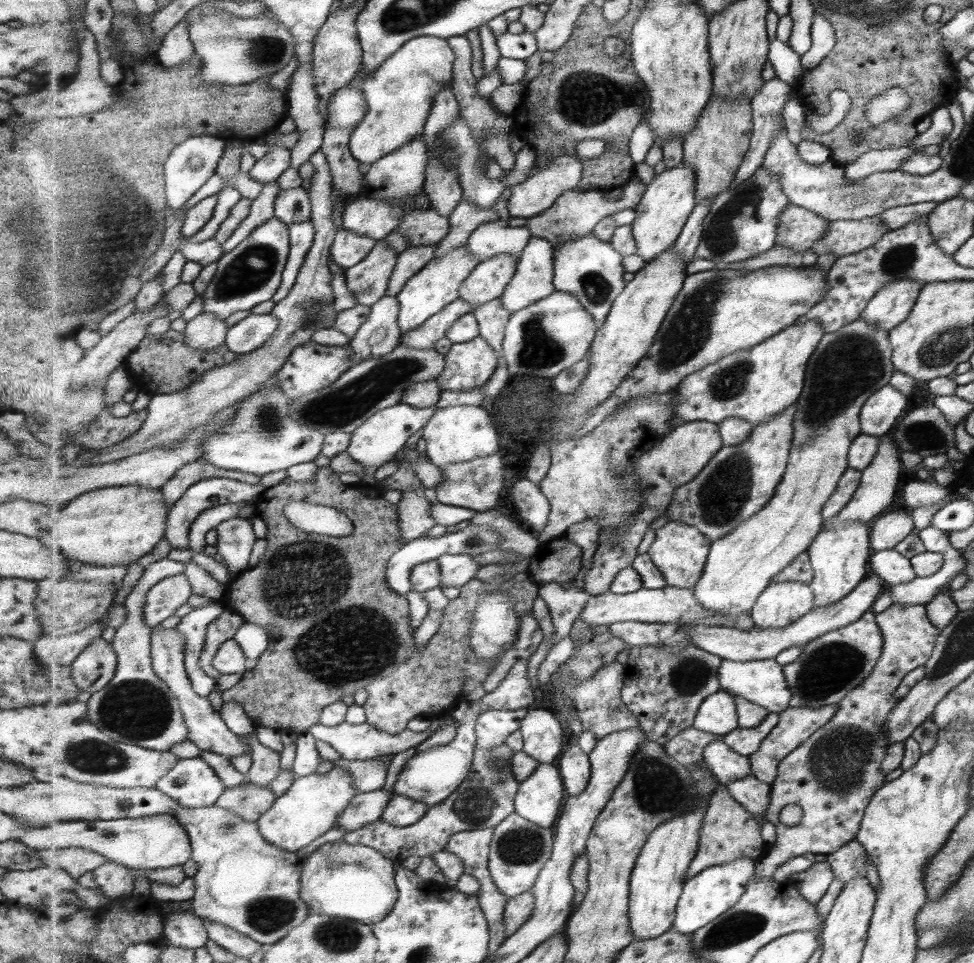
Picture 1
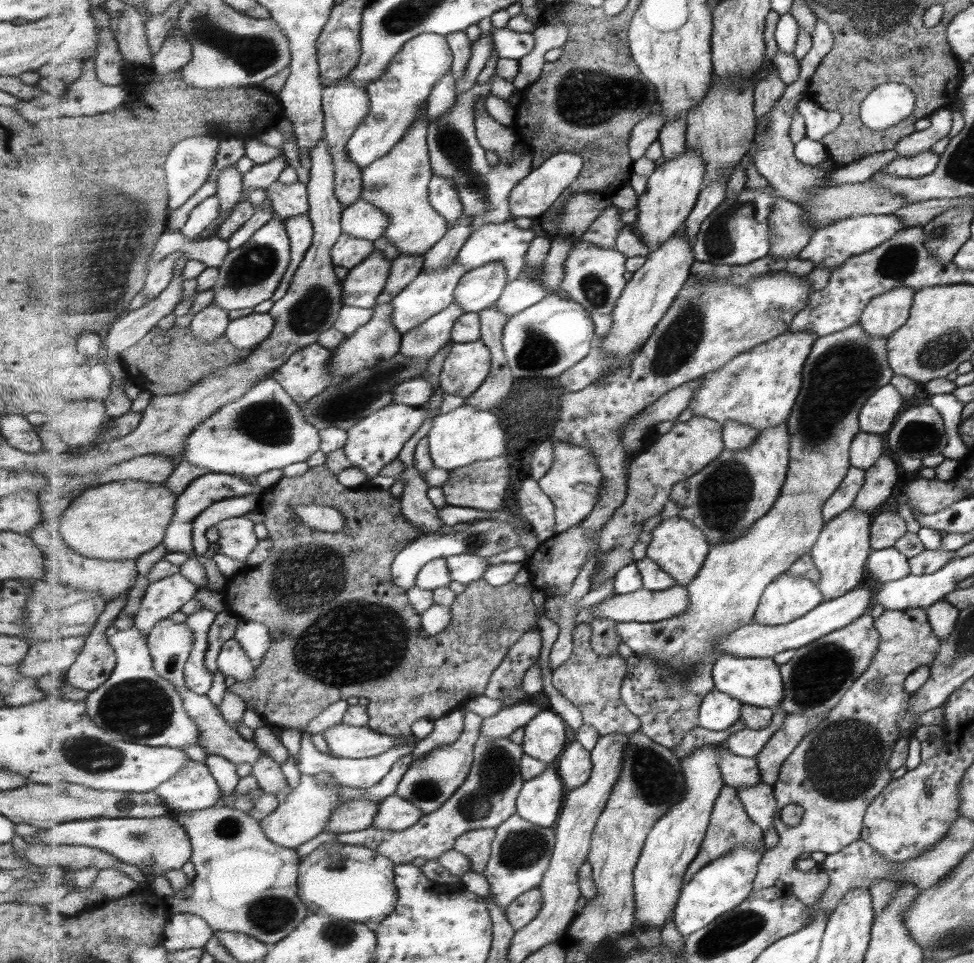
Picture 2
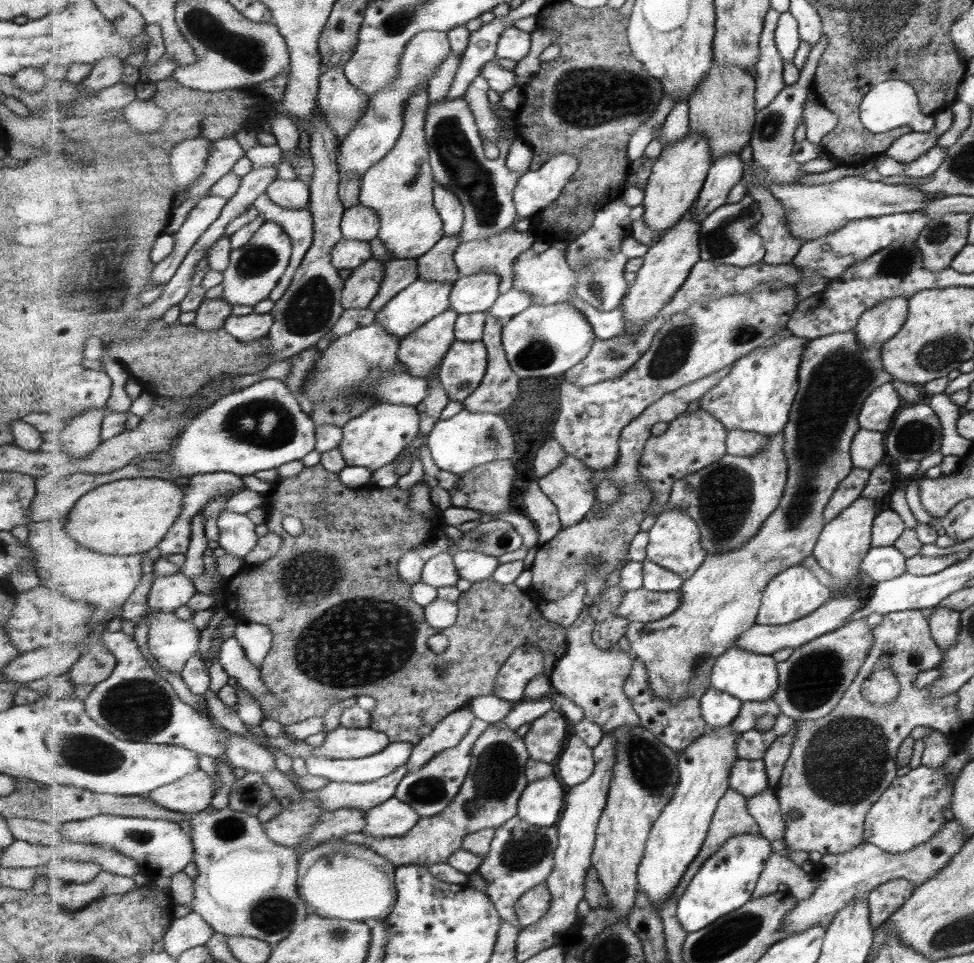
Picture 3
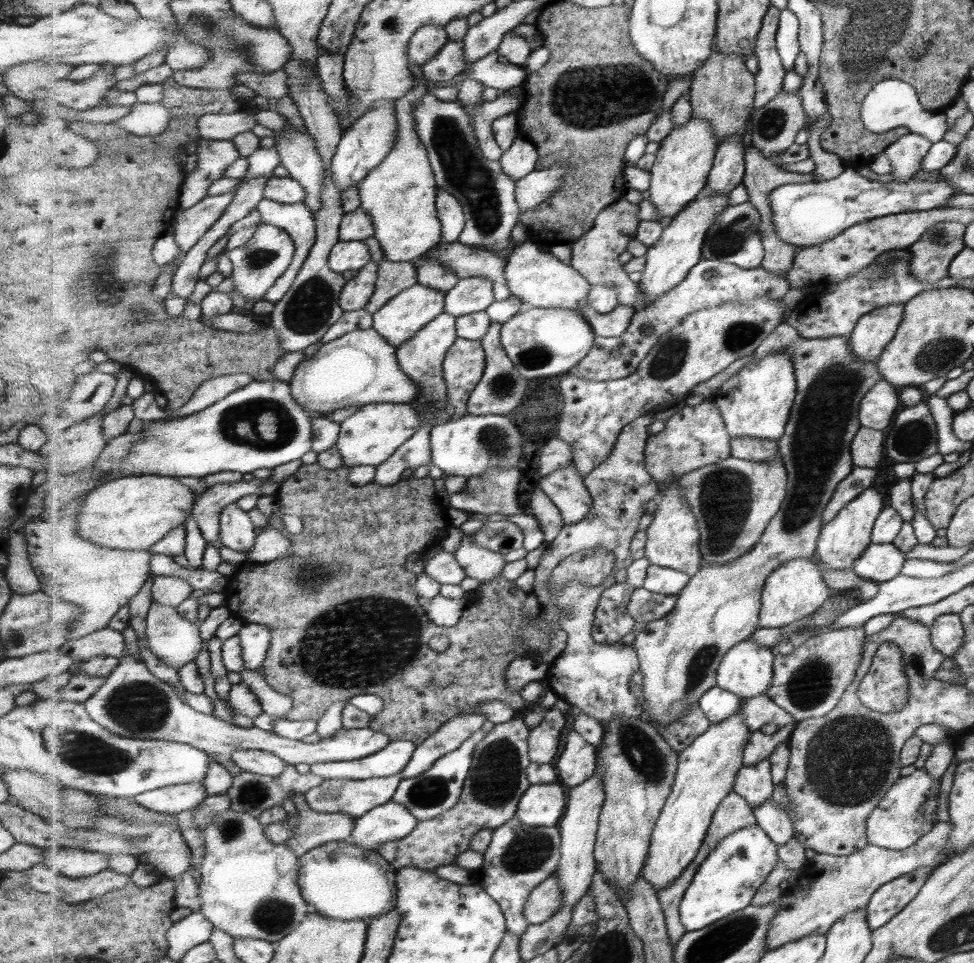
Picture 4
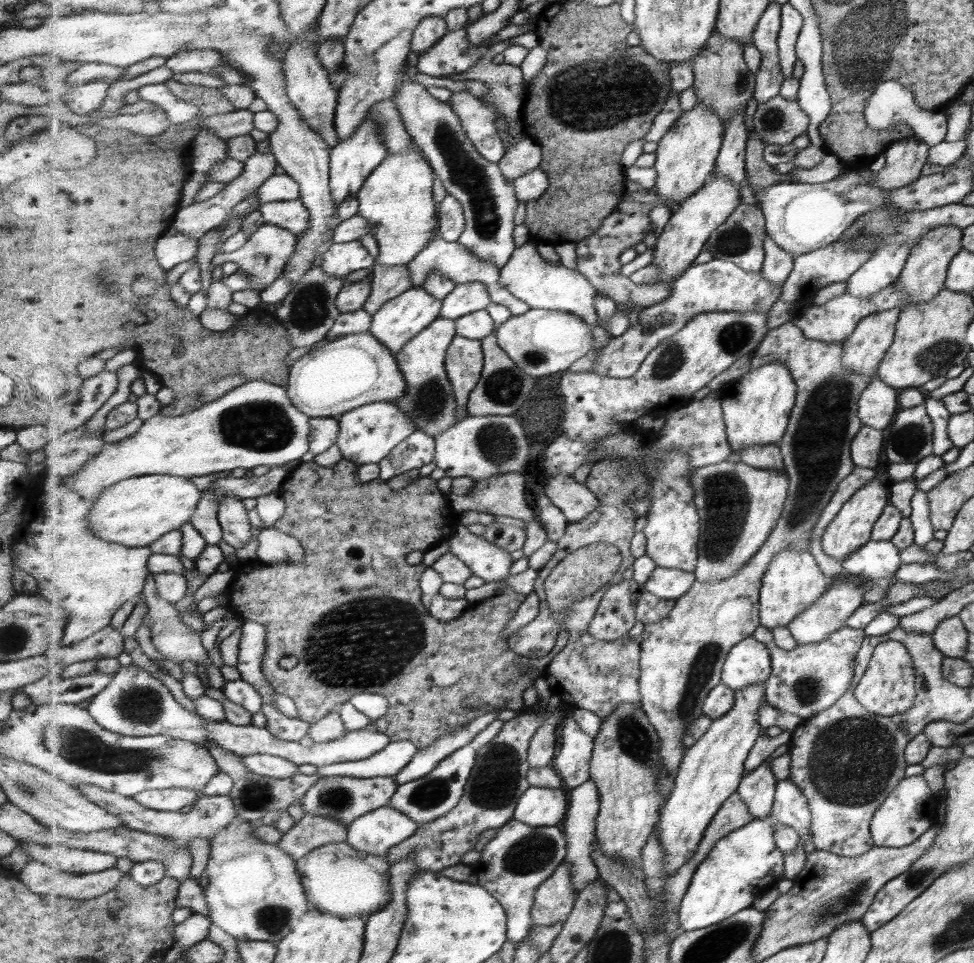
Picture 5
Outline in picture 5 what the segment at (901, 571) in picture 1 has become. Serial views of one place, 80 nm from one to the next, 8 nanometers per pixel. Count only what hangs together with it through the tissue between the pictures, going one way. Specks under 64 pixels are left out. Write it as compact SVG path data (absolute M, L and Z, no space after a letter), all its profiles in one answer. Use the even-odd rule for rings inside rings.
M868 540L857 551L851 552L840 566L844 574L869 579L893 576L899 567L899 551L889 541Z

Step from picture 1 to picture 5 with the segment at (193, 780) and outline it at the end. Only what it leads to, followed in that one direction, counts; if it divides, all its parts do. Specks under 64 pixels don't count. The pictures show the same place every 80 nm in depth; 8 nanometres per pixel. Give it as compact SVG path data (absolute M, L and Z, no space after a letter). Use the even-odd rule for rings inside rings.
M184 788L149 789L134 796L134 799L153 810L179 812L181 808L194 804L201 796L197 791Z

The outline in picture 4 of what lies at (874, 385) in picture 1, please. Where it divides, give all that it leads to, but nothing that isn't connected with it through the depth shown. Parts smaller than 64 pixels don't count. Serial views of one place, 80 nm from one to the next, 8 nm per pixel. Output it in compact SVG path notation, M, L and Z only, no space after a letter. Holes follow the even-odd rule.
M783 322L761 343L754 358L761 360L773 350L790 352L798 380L798 395L790 414L790 422L787 423L785 435L778 441L789 480L788 494L781 511L769 523L762 539L755 544L752 551L722 564L723 566L706 564L679 594L678 604L669 615L634 626L633 645L638 652L640 669L645 675L644 713L650 716L651 723L657 722L662 727L670 727L698 705L702 696L716 685L718 668L725 655L737 644L751 638L760 627L763 589L775 569L786 564L788 560L812 558L816 554L822 527L825 526L824 511L838 490L839 482L850 475L854 468L850 460L850 443L861 426L858 421L860 400L877 380L882 379L876 363L860 361L852 353L851 344L846 337L808 339L795 327Z

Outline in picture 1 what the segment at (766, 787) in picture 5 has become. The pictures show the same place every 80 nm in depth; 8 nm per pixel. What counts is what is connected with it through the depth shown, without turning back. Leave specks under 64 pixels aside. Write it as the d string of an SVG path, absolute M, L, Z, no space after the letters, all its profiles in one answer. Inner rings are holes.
M714 740L703 751L704 762L722 784L753 775L750 756L739 754L724 740Z

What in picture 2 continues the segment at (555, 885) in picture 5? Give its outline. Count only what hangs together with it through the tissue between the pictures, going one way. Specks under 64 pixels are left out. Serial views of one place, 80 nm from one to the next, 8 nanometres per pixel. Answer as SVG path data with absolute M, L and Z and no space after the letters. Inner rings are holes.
M540 887L531 889L514 900L508 908L507 917L515 931L526 928L541 914L543 895Z

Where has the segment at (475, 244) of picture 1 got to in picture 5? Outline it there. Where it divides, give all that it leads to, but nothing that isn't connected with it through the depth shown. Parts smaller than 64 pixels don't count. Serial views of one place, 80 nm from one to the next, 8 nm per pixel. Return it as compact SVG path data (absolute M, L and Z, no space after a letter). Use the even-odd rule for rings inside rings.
M440 225L436 226L436 231L433 232L435 237L409 264L412 279L415 287L421 287L425 282L426 276L429 276L433 271L439 271L442 275L447 275L458 285L467 284L468 282L482 282L489 289L489 294L493 303L504 304L511 309L514 315L522 315L529 312L532 308L520 298L509 292L500 281L501 270L499 270L492 262L483 260L475 256L467 247L459 244L449 244L447 240L441 237Z

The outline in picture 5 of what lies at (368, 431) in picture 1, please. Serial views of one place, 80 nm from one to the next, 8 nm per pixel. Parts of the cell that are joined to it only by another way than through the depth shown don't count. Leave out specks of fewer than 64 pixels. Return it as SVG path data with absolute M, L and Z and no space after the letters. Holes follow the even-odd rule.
M374 402L344 412L340 416L338 444L343 458L355 463L380 464L401 442L417 431L413 419L395 403Z

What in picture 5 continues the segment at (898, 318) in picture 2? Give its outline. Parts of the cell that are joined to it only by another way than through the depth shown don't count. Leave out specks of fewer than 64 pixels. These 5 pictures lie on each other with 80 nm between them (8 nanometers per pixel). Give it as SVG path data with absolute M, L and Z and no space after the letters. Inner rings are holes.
M900 307L861 318L853 332L841 343L842 363L851 372L871 378L894 338Z

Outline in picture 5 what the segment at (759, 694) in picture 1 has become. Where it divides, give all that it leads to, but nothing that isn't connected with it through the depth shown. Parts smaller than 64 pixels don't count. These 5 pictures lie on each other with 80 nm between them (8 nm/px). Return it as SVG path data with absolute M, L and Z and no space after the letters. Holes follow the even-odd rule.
M749 636L731 649L722 670L722 683L737 691L766 682L771 673L770 648L763 641Z

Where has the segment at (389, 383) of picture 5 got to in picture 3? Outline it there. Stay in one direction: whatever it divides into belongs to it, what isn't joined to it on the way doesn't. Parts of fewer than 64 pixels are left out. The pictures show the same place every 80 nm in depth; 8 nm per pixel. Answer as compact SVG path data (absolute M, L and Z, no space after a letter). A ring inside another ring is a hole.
M375 321L362 329L355 329L336 338L327 350L320 353L312 373L304 384L304 393L315 403L328 401L345 395L367 394L377 397L381 403L417 406L428 395L425 380L409 374L394 372L398 362L400 338L393 336Z

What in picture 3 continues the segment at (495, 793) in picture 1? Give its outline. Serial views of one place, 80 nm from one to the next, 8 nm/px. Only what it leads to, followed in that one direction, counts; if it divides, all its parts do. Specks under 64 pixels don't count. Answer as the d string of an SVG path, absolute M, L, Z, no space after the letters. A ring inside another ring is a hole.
M491 724L473 747L470 773L459 794L443 812L420 817L411 832L403 836L377 838L361 831L341 839L371 848L396 867L411 864L429 868L432 864L447 863L454 852L463 849L462 844L467 835L483 829L497 829L518 815L519 799L530 782L526 775L529 759L530 753L524 736L518 736L514 728Z

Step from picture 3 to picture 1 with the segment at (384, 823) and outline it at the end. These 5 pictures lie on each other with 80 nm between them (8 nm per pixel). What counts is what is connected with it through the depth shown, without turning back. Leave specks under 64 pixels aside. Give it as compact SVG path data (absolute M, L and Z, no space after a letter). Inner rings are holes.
M395 792L387 803L382 819L387 824L408 827L418 823L429 810L428 804Z

